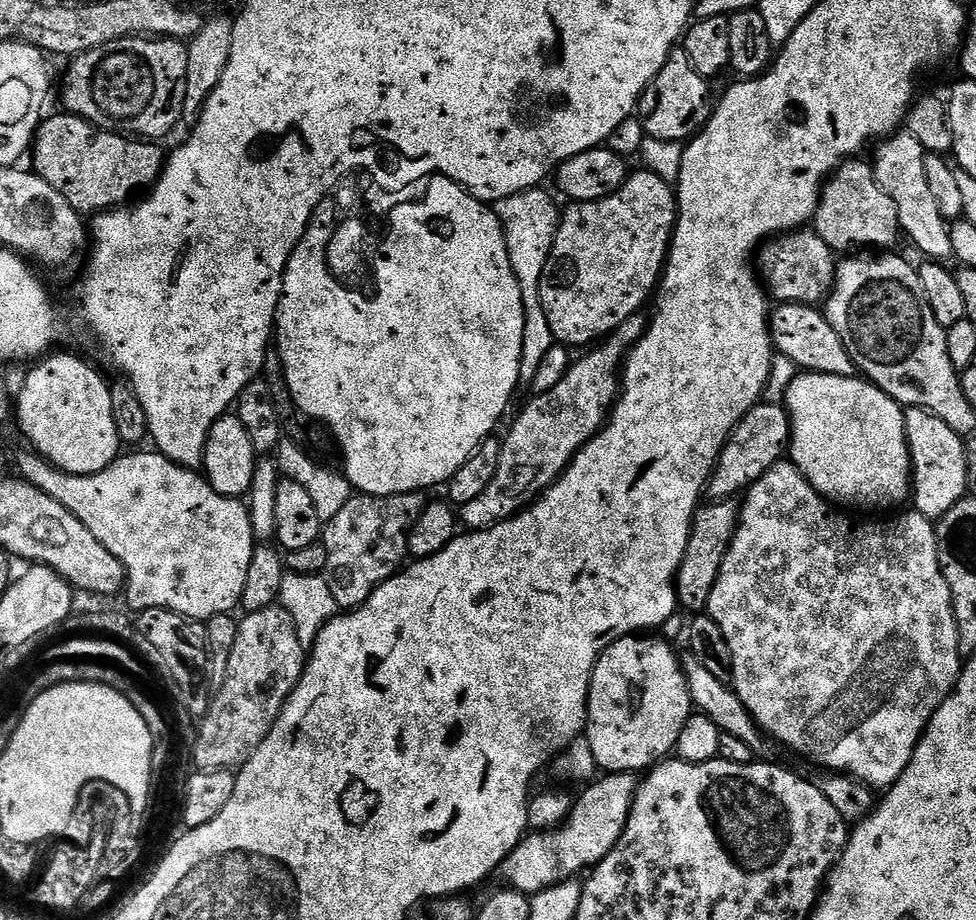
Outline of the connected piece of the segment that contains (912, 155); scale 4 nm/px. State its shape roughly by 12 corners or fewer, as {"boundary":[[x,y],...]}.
{"boundary":[[897,130],[875,145],[878,186],[901,233],[932,262],[953,259],[949,221],[926,182],[922,142]]}

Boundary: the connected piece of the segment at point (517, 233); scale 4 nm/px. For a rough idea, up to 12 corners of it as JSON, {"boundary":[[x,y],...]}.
{"boundary":[[543,187],[495,201],[524,303],[520,379],[554,343],[540,283],[561,205]]}

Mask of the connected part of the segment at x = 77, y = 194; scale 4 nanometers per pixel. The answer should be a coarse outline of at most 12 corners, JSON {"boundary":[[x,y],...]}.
{"boundary":[[80,116],[41,119],[31,167],[76,212],[127,205],[159,143]]}

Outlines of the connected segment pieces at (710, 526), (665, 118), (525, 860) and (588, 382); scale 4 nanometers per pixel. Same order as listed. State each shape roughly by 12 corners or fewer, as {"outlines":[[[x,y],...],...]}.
{"outlines":[[[735,499],[701,503],[676,571],[685,613],[707,609],[739,520]],[[673,48],[640,96],[645,137],[680,144],[712,117],[706,77]],[[631,772],[593,779],[559,826],[529,831],[498,869],[535,894],[602,863],[622,838]],[[637,314],[502,436],[498,474],[459,505],[480,532],[523,512],[599,434]]]}

